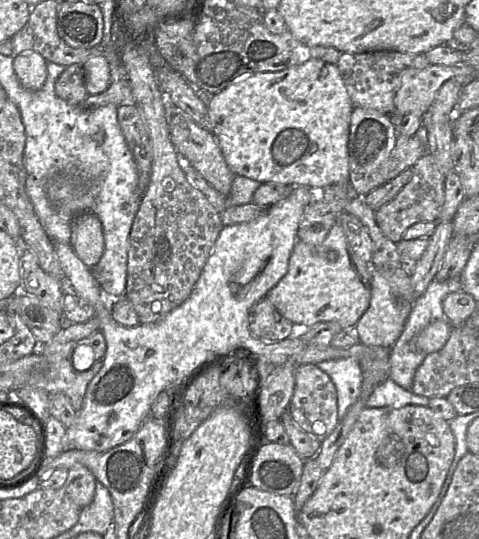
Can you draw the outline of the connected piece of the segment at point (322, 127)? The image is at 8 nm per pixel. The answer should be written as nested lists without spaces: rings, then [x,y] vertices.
[[[319,58],[281,71],[253,72],[213,94],[208,105],[210,131],[235,175],[261,183],[305,186],[318,193],[323,187],[349,180],[348,137],[353,104],[337,64]]]

